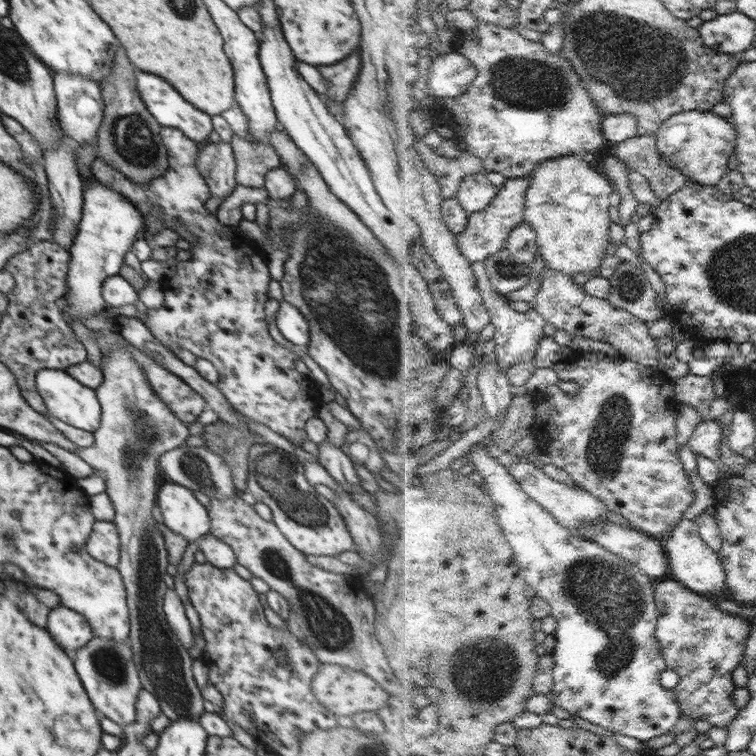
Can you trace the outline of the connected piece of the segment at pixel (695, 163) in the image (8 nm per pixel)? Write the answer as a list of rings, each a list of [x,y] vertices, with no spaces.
[[[690,110],[678,114],[661,126],[657,135],[659,151],[690,180],[708,186],[720,184],[739,146],[739,130],[732,120],[711,111]]]

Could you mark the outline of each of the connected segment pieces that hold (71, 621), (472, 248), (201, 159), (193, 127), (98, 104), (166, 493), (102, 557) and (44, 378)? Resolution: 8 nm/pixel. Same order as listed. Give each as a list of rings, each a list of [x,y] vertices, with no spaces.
[[[66,606],[54,608],[48,616],[48,632],[62,646],[70,658],[74,652],[86,646],[95,634],[84,616]]]
[[[532,176],[514,177],[507,180],[506,186],[500,189],[495,201],[486,210],[471,213],[467,231],[458,234],[459,245],[464,255],[474,264],[486,262],[495,257],[502,249],[507,248],[511,232],[516,230],[526,218],[527,190],[531,188]]]
[[[224,141],[213,142],[199,149],[199,157],[197,158],[197,167],[202,178],[206,181],[210,189],[212,198],[224,197],[231,195],[237,183],[234,179],[236,172],[236,152],[234,152],[230,143]]]
[[[136,70],[136,78],[138,78],[140,98],[146,106],[146,110],[162,127],[173,127],[181,130],[197,144],[209,137],[209,134],[213,131],[213,122],[210,115],[204,114],[202,110],[198,110],[190,102],[186,102],[166,80],[162,80],[158,76],[152,76],[152,74],[146,74],[146,72],[140,72],[140,70]]]
[[[53,72],[53,89],[57,101],[56,119],[66,130],[65,133],[73,138],[77,147],[86,146],[86,144],[92,144],[96,147],[98,129],[105,112],[100,84],[79,74]]]
[[[166,481],[157,492],[163,524],[189,542],[203,537],[210,529],[208,510],[192,494],[192,490]]]
[[[96,520],[85,544],[88,554],[108,566],[117,567],[120,560],[120,541],[117,530],[113,522]]]
[[[52,368],[39,370],[36,373],[35,381],[37,391],[43,398],[48,415],[50,414],[54,418],[70,424],[70,426],[86,430],[86,432],[93,433],[100,426],[101,406],[95,389],[82,385],[66,371]]]

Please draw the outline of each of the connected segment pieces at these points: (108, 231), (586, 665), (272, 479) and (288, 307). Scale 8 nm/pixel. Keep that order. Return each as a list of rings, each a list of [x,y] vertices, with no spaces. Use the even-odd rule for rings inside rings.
[[[93,175],[91,180],[90,185],[84,185],[81,221],[74,243],[69,249],[68,290],[64,294],[67,307],[62,311],[63,319],[69,324],[81,318],[96,316],[107,308],[101,293],[103,282],[108,277],[118,275],[124,256],[134,245],[136,233],[146,226],[144,214],[121,192],[104,186]]]
[[[482,442],[481,445],[476,444],[467,457],[476,464],[477,471],[484,479],[484,487],[492,496],[492,499],[496,501],[498,515],[500,516],[500,525],[503,527],[504,533],[507,534],[509,541],[512,542],[512,546],[517,554],[517,559],[523,566],[523,571],[527,576],[527,582],[535,590],[537,596],[548,600],[554,608],[552,615],[558,620],[558,626],[554,632],[554,636],[557,639],[555,650],[552,653],[556,659],[555,689],[551,695],[553,699],[556,700],[555,704],[566,709],[573,715],[580,716],[596,725],[603,726],[613,732],[638,739],[642,742],[647,742],[673,731],[674,728],[676,728],[676,724],[678,724],[678,720],[682,718],[683,710],[677,690],[664,688],[664,684],[662,684],[662,674],[669,669],[669,666],[663,651],[663,646],[660,644],[657,635],[659,618],[662,614],[656,599],[656,580],[650,575],[644,574],[642,567],[638,564],[634,564],[629,558],[608,550],[607,547],[602,546],[598,541],[588,539],[580,533],[566,529],[564,525],[558,522],[558,519],[556,519],[554,515],[544,509],[544,506],[536,499],[532,499],[532,496],[528,494],[528,492],[524,491],[524,488],[520,485],[520,481],[512,475],[511,468],[500,463],[498,456],[494,457],[492,451],[490,451],[486,445],[482,445]]]
[[[257,443],[250,448],[248,493],[257,502],[264,502],[272,510],[274,525],[304,554],[336,557],[346,551],[356,551],[355,542],[348,532],[335,505],[317,496],[306,480],[305,470],[296,458],[288,458],[281,448],[269,443]]]
[[[282,301],[275,316],[277,327],[282,336],[298,347],[309,344],[309,322],[306,317],[293,304]]]

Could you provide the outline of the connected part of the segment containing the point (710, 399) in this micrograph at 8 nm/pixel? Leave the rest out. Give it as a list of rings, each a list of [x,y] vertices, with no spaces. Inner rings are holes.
[[[689,373],[678,380],[677,393],[679,401],[694,406],[703,420],[709,420],[712,403],[717,399],[712,375],[702,377]]]

